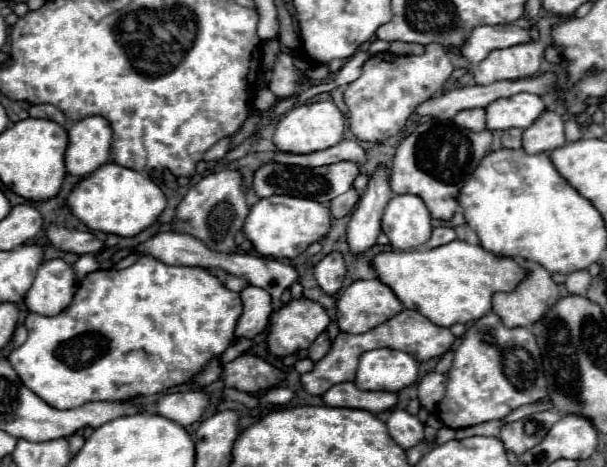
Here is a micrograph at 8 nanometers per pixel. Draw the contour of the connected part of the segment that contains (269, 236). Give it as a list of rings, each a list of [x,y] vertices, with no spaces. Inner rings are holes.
[[[270,196],[258,200],[244,222],[244,234],[254,244],[256,252],[274,258],[296,258],[310,244],[320,242],[332,224],[328,208],[316,200],[294,196]]]

